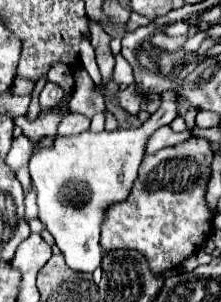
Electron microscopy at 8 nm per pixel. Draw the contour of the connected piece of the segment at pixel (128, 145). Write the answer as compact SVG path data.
M164 92L162 94L162 106L138 128L126 130L102 131L100 134L82 132L72 138L56 138L52 148L38 150L30 160L30 176L34 182L34 188L38 192L38 218L44 222L44 226L53 236L58 248L61 250L66 264L73 270L83 273L92 273L101 266L104 251L100 245L100 233L102 216L108 204L126 200L132 182L136 180L140 162L146 154L148 138L162 126L170 124L176 118L176 94Z

